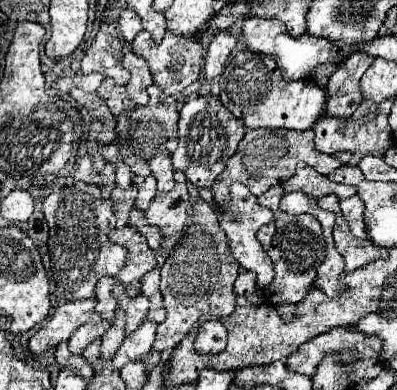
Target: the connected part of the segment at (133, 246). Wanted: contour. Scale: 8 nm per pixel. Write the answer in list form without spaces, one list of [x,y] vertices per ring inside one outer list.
[[[125,226],[119,230],[113,228],[109,232],[109,240],[125,246],[129,252],[125,266],[113,278],[125,286],[125,292],[129,296],[139,296],[141,294],[141,286],[139,286],[141,278],[147,272],[151,272],[157,264],[155,252],[147,246],[147,242],[137,234],[137,230],[133,226]]]

